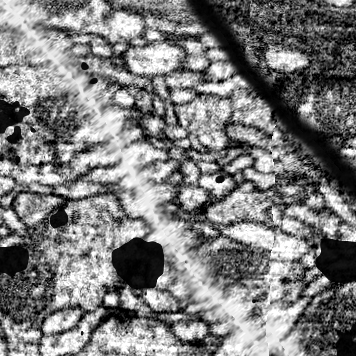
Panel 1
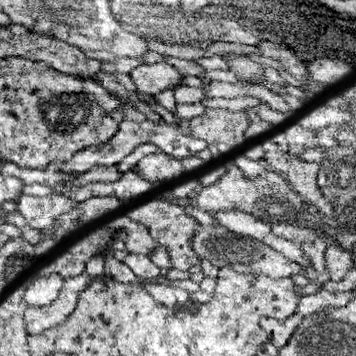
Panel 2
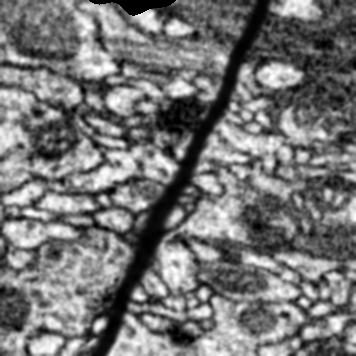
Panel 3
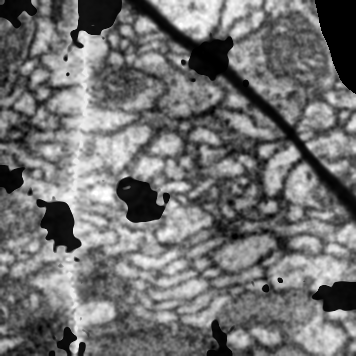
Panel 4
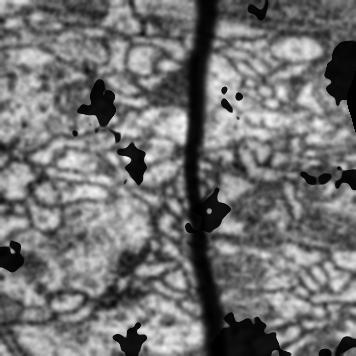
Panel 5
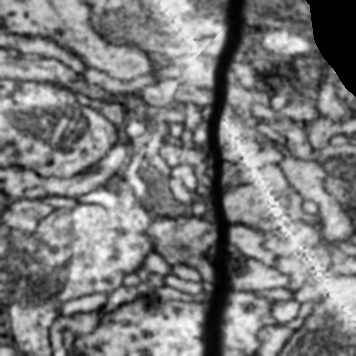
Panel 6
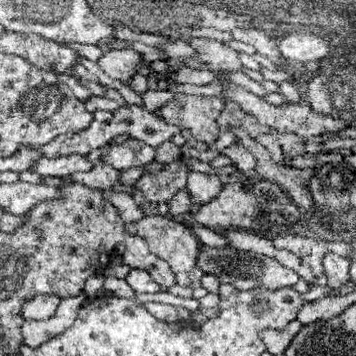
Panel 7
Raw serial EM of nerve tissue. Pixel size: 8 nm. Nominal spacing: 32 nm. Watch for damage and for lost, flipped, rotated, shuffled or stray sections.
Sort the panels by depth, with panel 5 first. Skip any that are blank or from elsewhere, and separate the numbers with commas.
5, 3, 7, 2, 1, 4, 6

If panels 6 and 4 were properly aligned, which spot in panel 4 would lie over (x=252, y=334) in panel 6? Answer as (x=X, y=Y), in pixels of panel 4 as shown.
(x=63, y=41)

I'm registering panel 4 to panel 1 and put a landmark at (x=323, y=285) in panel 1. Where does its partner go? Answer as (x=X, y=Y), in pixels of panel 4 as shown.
(x=18, y=76)

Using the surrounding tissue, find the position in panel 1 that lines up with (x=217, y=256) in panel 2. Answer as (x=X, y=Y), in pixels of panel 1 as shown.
(x=227, y=272)

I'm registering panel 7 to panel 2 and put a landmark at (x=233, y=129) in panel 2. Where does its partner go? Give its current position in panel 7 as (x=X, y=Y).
(x=206, y=116)

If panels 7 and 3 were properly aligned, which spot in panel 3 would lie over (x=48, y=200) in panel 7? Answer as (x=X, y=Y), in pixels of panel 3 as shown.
(x=55, y=238)

